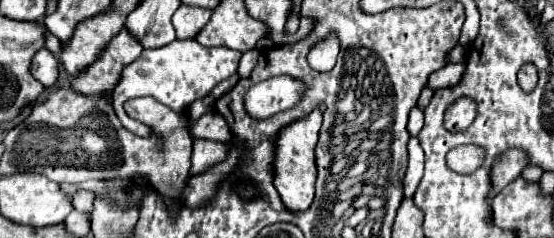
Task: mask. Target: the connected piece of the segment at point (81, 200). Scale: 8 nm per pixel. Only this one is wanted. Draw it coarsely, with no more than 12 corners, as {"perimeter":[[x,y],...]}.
{"perimeter":[[75,191],[73,207],[91,213],[91,191]]}

